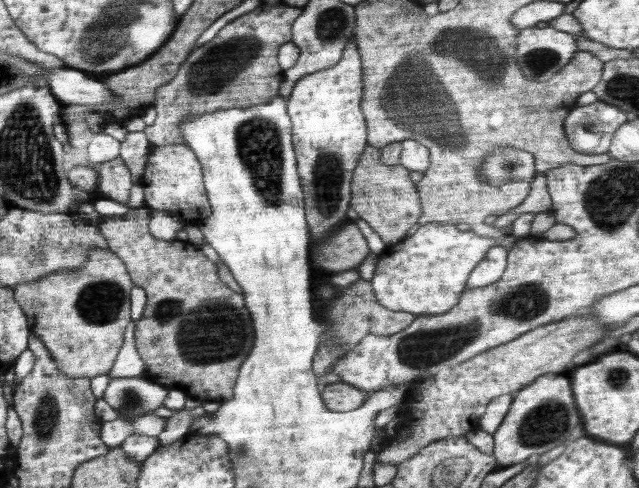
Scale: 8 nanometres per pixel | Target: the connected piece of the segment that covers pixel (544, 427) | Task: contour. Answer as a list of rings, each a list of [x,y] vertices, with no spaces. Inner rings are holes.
[[[554,374],[540,376],[514,394],[502,424],[492,434],[493,456],[499,468],[520,464],[532,455],[539,456],[560,444],[567,444],[578,424],[581,424],[581,415],[574,402],[570,380]]]

